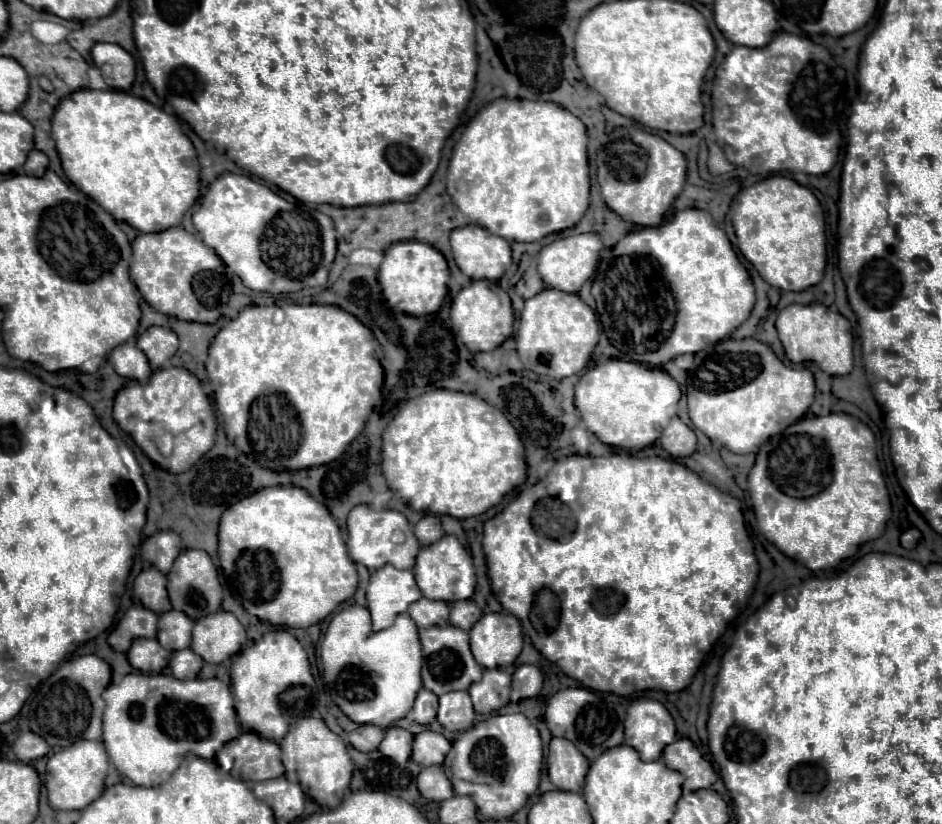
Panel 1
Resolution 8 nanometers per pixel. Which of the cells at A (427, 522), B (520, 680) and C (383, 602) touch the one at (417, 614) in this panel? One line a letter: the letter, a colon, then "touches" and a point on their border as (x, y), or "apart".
A: apart
B: apart
C: touches (412, 603)

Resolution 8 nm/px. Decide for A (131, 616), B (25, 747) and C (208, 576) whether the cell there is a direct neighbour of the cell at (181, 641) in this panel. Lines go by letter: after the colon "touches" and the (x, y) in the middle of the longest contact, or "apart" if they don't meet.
A: touches (156, 626)
B: apart
C: touches (184, 613)

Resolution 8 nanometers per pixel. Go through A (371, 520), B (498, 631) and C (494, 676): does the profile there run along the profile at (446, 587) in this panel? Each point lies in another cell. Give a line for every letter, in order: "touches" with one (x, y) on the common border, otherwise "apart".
A: touches (416, 557)
B: apart
C: apart

